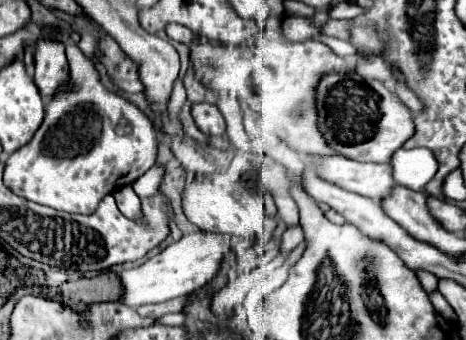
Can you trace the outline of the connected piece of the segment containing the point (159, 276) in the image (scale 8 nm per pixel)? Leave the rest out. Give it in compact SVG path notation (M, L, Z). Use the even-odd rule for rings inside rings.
M206 232L186 234L178 242L170 244L166 250L162 250L160 254L152 256L142 266L124 270L120 274L120 282L122 282L120 302L136 308L142 304L156 304L156 302L166 302L170 298L186 296L194 290L198 290L200 286L204 286L218 272L226 250L228 250L228 236L206 234Z

